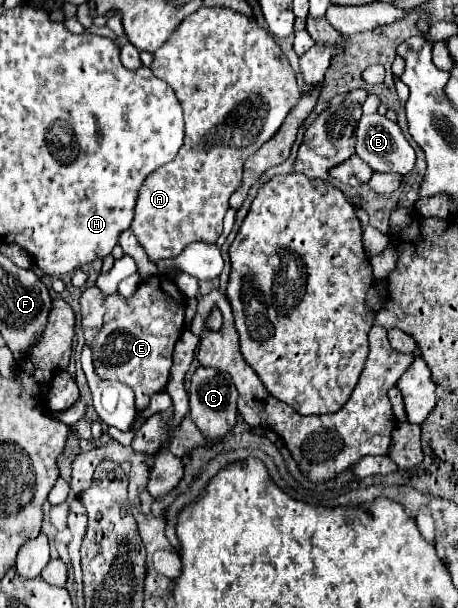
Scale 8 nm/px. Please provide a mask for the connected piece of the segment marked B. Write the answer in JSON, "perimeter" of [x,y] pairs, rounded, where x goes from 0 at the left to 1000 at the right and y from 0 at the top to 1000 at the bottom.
{"perimeter":[[[814,188],[814,191],[788,191],[779,204],[779,257],[793,260],[819,283],[867,283],[867,286],[897,286],[906,276],[906,247],[884,230],[876,211],[867,201],[845,197],[841,191]]]}

